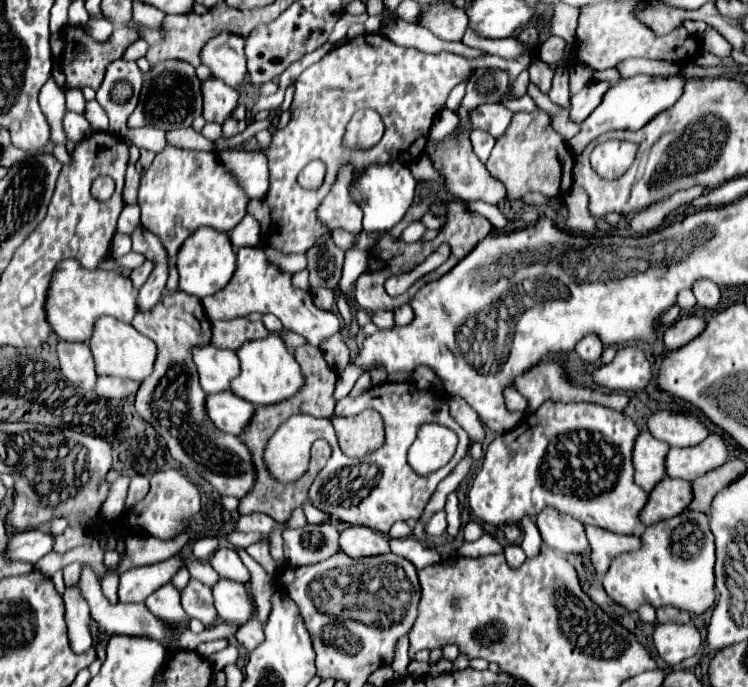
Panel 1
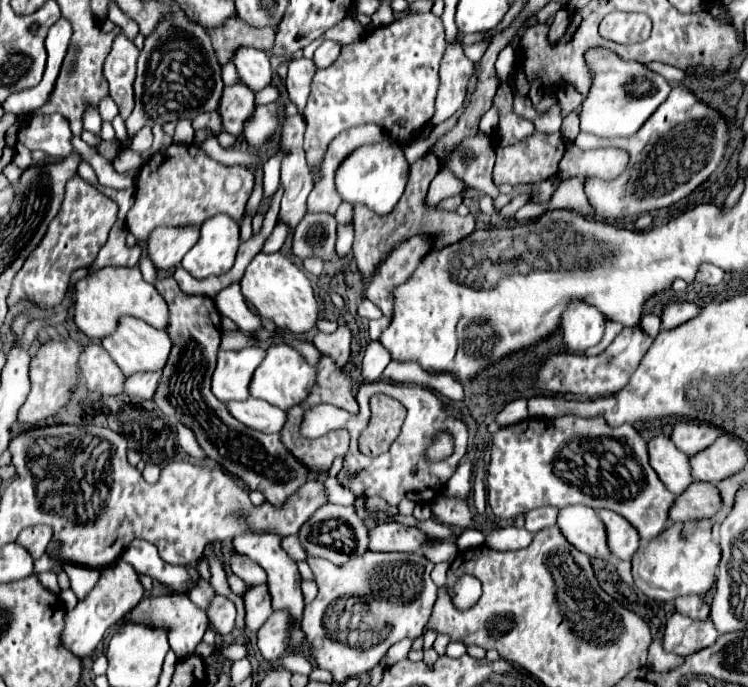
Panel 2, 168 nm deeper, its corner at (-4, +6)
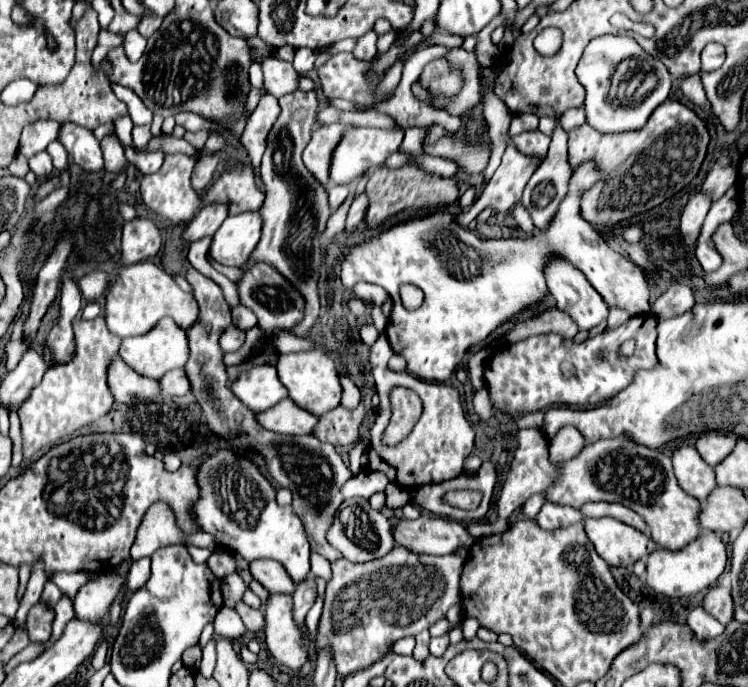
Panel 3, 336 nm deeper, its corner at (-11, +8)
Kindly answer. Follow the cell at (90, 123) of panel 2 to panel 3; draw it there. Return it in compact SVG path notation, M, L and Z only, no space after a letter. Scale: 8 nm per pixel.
M112 133L112 135L106 135L106 137L100 141L100 147L102 147L106 171L124 171L126 157L124 157L124 149L122 149L118 137L116 137L114 133Z

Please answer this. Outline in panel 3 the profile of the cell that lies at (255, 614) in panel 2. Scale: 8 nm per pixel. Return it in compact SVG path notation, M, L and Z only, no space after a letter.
M272 593L264 605L264 635L270 655L300 671L308 659L308 637L300 637L296 625L292 625L292 597L288 593Z

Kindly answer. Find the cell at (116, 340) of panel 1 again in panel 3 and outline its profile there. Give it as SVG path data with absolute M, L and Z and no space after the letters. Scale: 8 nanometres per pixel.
M164 317L150 333L138 335L138 337L128 337L122 339L118 355L128 363L136 373L150 377L150 379L160 379L164 373L182 367L188 361L188 341L184 329L180 329L170 317Z

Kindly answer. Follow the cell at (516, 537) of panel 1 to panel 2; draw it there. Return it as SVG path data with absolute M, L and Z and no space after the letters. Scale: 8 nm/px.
M539 507L539 509L533 509L525 517L525 529L531 531L531 533L537 533L537 531L549 527L549 525L555 525L557 523L557 515L559 515L557 507Z

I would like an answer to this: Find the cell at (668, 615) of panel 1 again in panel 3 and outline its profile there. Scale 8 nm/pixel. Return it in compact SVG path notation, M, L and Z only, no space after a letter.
M718 585L714 589L710 589L704 595L702 607L714 617L718 619L722 625L726 625L728 621L732 621L732 597L730 597L730 589L724 585Z

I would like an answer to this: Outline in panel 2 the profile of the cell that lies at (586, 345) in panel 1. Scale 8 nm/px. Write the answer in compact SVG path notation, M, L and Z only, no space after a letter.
M573 299L573 303L569 303L569 309L561 313L563 341L573 351L585 351L597 345L603 337L603 329L605 315L597 311L597 307L581 303L579 299Z

